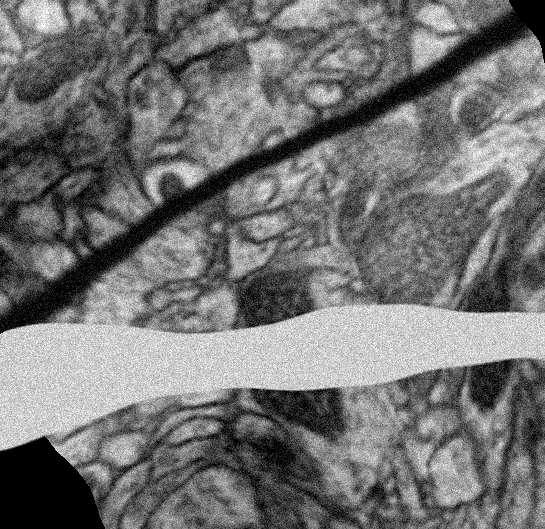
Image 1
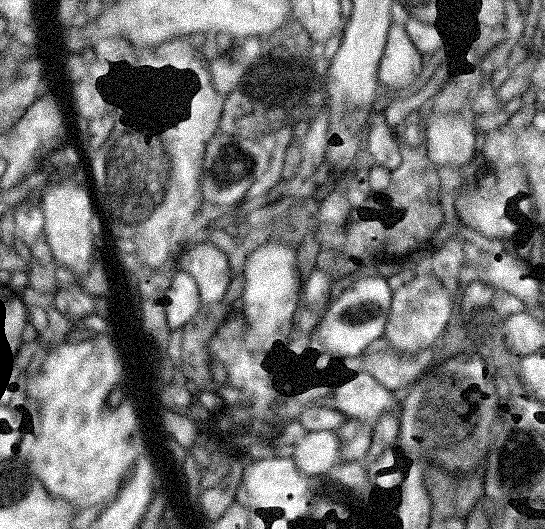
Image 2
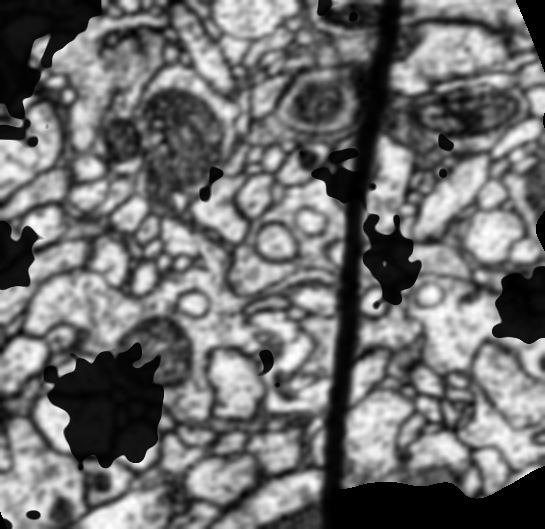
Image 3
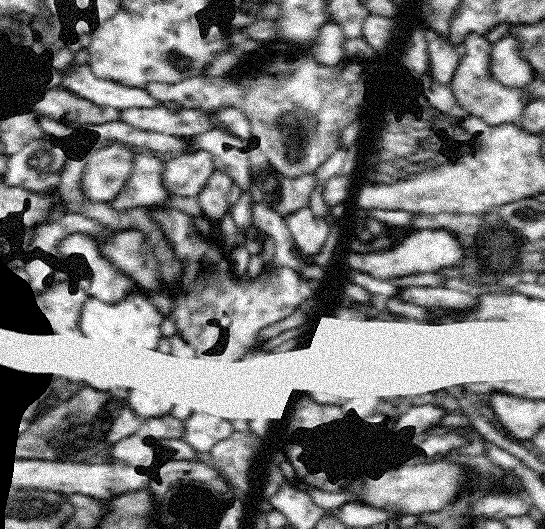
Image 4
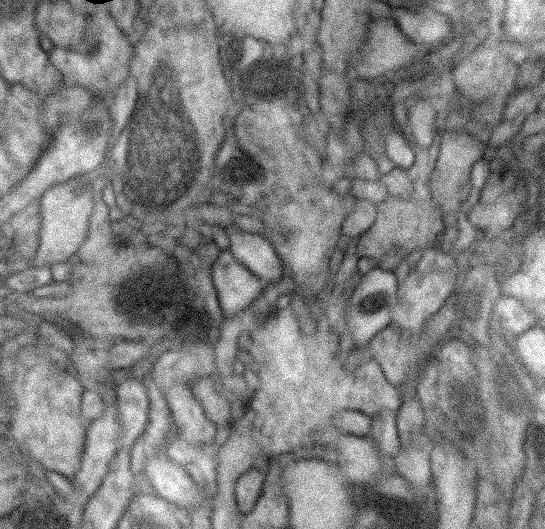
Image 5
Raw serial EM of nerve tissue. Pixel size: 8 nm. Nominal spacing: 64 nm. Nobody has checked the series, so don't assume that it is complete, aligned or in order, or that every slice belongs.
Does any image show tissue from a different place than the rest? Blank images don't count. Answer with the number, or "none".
none

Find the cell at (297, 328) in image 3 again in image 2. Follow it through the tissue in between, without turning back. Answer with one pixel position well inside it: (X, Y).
(355, 323)

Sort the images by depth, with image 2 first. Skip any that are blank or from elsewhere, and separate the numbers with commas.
2, 4, 5, 1, 3

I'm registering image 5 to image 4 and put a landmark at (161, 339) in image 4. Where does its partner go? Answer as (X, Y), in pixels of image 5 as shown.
(311, 458)

